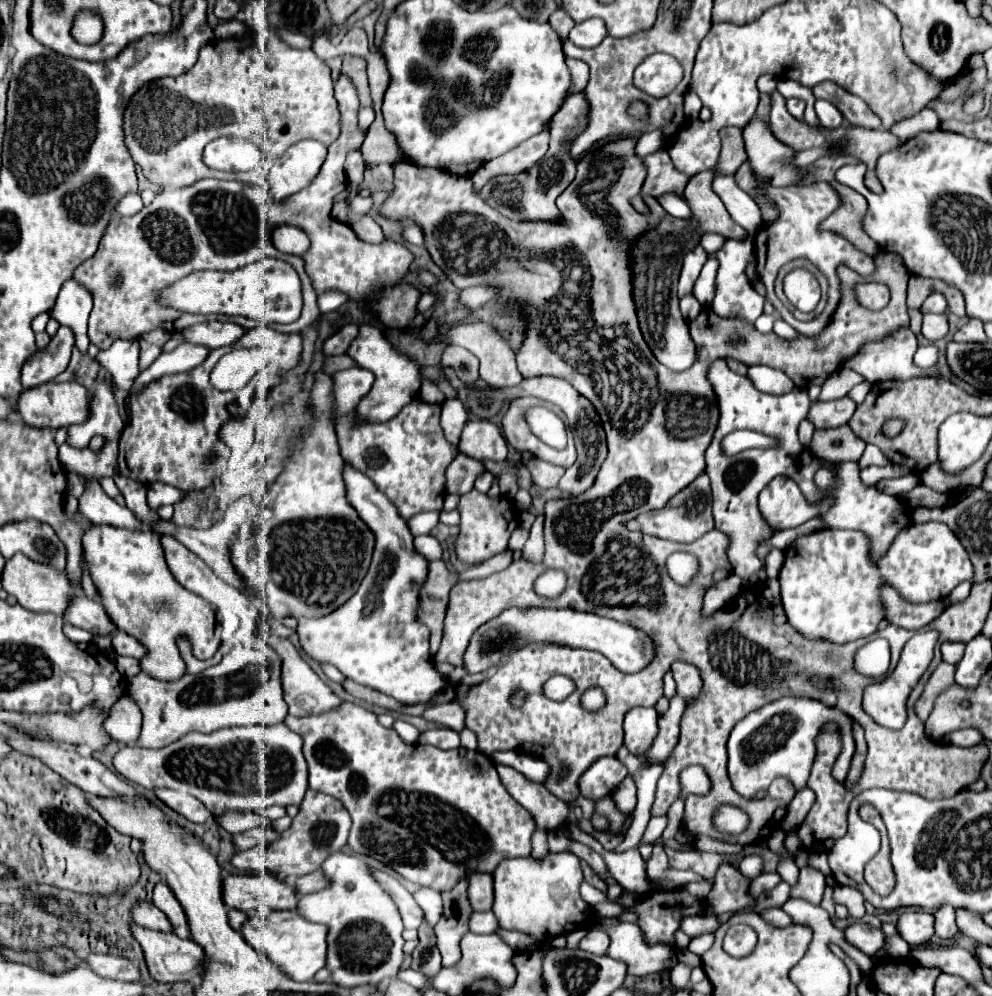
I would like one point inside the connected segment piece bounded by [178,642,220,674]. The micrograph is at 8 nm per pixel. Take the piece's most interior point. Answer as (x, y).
(193, 665)

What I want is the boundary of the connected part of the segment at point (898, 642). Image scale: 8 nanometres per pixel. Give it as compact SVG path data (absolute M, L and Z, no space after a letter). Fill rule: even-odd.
M888 626L886 630L882 630L882 632L876 632L874 636L884 636L886 640L890 640L892 642L892 646L894 646L894 666L896 666L896 662L898 662L898 658L900 658L900 652L902 652L902 648L904 648L904 644L908 642L908 638L910 636L914 636L916 632L908 632L908 630L904 630L904 628L900 628L900 626Z

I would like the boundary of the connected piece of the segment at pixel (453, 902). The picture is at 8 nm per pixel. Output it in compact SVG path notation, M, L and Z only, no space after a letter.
M458 880L448 892L442 892L442 900L444 914L434 930L442 966L452 966L460 962L460 940L470 930L468 922L474 912L468 902L468 880Z

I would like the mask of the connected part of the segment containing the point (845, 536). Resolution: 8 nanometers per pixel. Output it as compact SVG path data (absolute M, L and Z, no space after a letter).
M912 522L896 540L890 544L888 552L880 560L870 558L870 540L864 532L856 530L820 530L808 536L798 538L788 550L786 560L780 572L780 588L782 588L782 604L788 616L788 622L806 638L830 640L836 644L844 644L850 640L866 638L878 630L878 624L884 620L886 612L882 606L882 588L892 586L900 596L912 604L944 600L960 582L974 584L974 568L968 558L968 552L956 540L946 524Z

